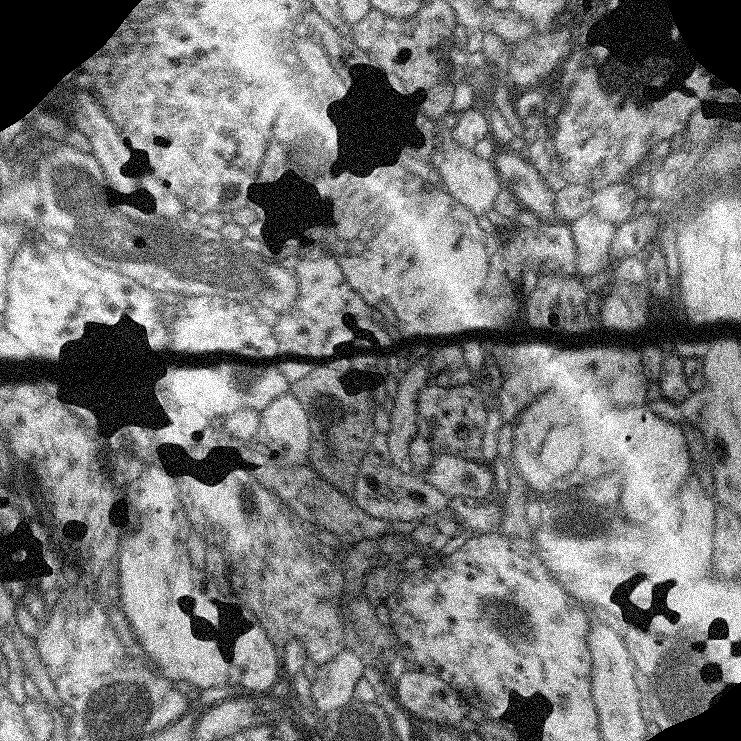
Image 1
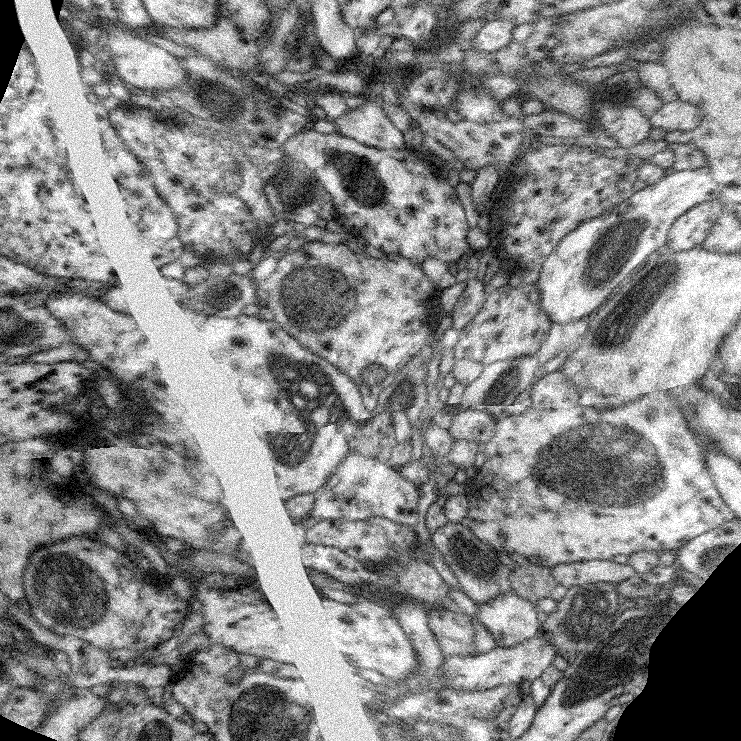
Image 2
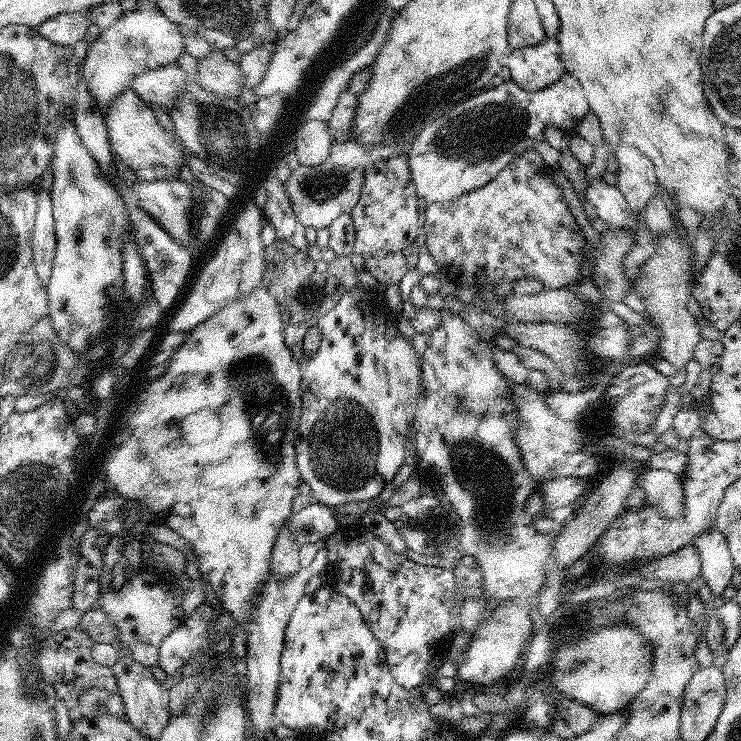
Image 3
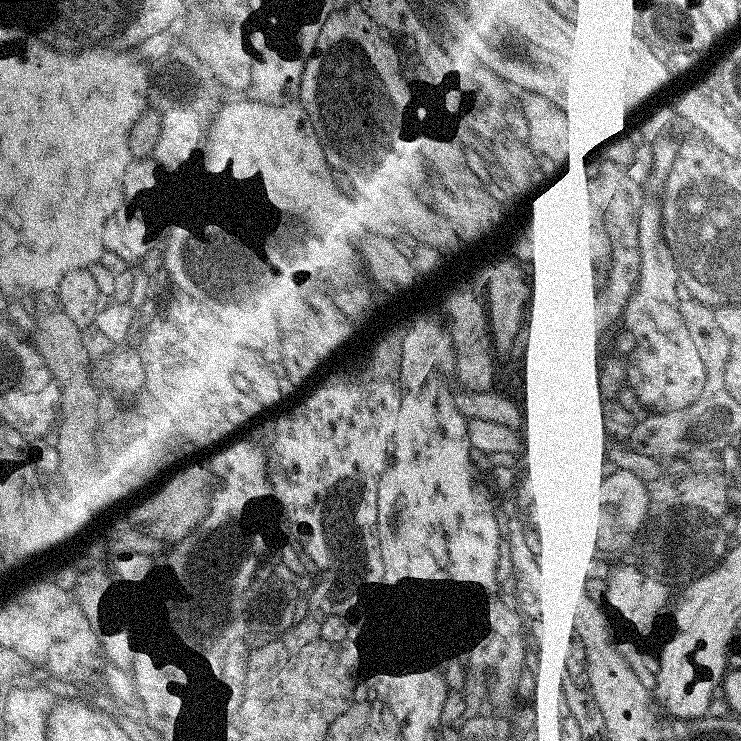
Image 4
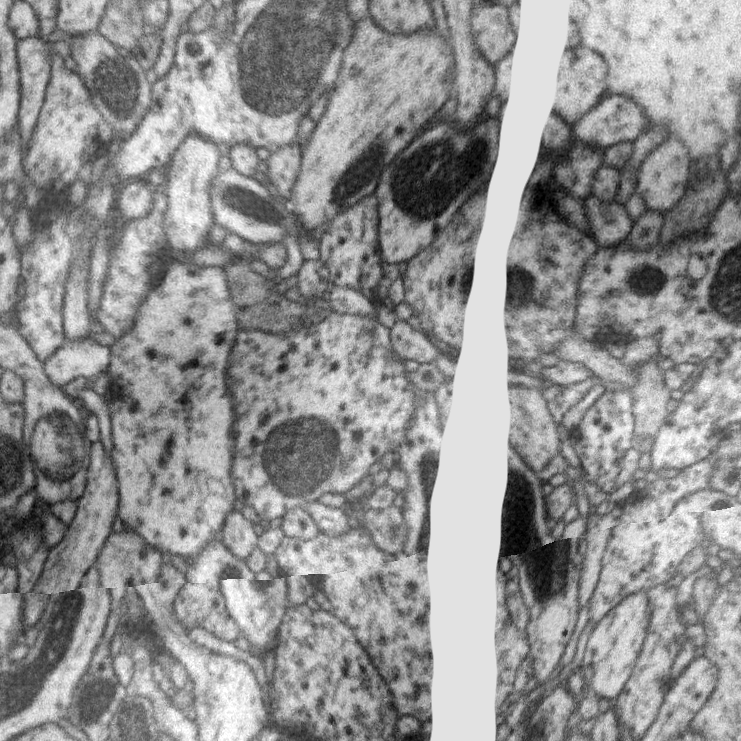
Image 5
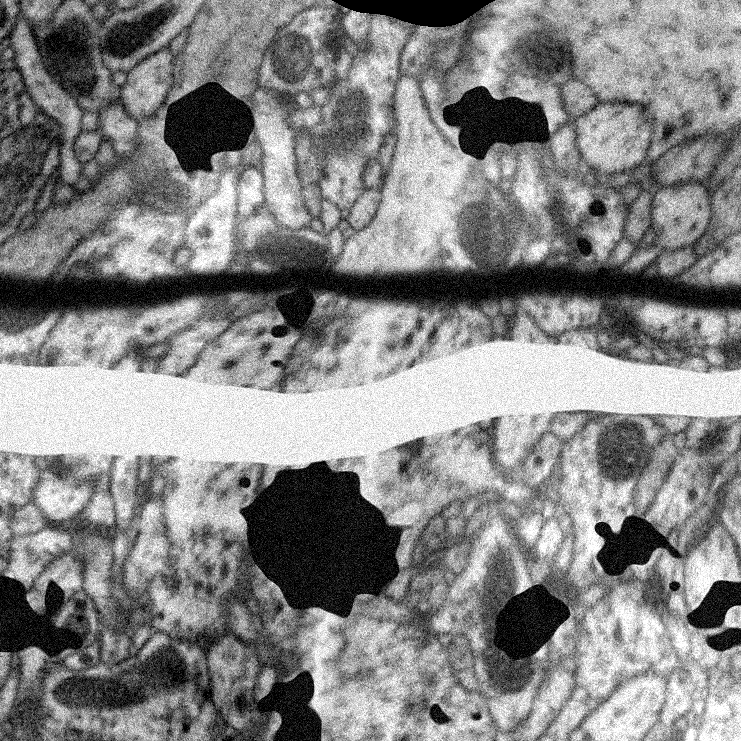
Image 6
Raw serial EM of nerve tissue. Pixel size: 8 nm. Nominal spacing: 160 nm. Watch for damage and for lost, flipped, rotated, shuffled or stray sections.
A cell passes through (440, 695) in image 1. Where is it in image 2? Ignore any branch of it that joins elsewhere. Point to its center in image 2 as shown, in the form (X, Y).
(588, 570)

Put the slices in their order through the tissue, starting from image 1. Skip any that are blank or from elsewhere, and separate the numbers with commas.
1, 2, 3, 4, 5, 6

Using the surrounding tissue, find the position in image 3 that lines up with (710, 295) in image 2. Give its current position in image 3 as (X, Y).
(489, 6)

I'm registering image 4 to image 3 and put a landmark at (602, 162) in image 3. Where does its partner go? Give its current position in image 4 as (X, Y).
(105, 294)

